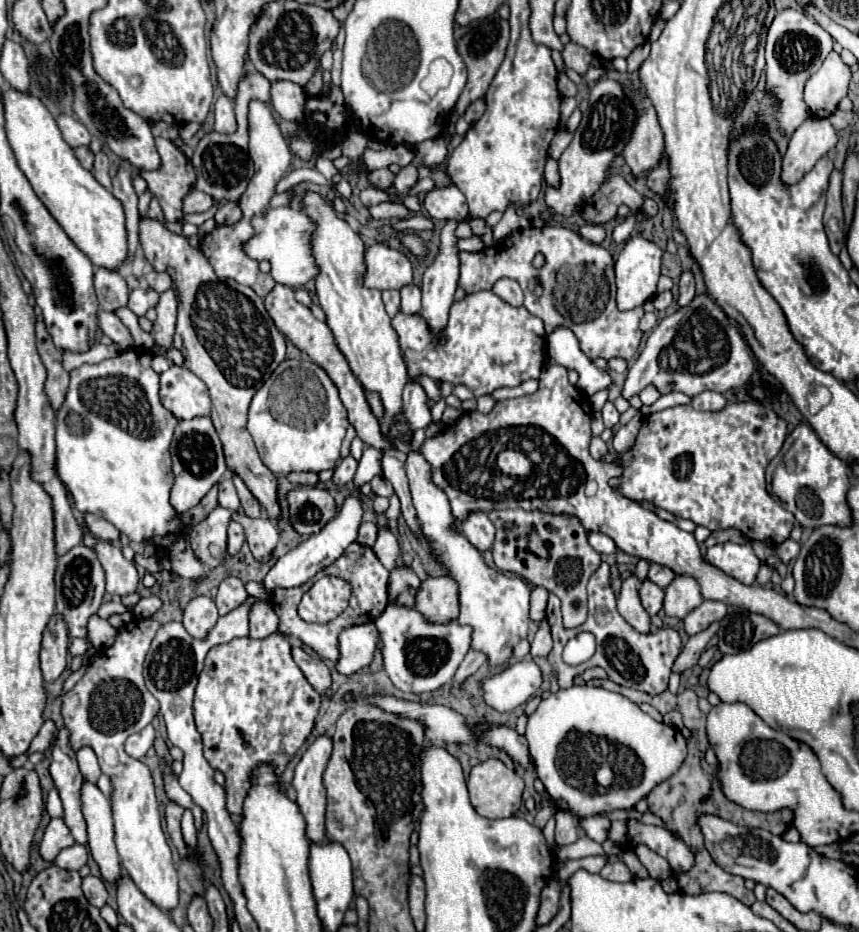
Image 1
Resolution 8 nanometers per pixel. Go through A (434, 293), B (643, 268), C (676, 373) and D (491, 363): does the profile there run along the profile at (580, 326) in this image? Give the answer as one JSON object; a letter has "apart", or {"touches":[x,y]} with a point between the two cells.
{"A":{"touches":[458,269]},"B":{"touches":[615,293]},"C":{"touches":[639,350]},"D":{"touches":[536,316]}}

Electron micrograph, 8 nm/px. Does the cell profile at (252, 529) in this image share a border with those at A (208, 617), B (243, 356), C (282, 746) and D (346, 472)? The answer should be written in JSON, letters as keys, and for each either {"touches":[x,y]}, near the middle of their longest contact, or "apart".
{"A":"apart","B":{"touches":[269,518]},"C":"apart","D":"apart"}

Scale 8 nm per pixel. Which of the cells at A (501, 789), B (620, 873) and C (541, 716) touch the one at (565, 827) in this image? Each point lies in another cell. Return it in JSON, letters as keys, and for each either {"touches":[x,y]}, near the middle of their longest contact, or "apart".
{"A":"apart","B":"apart","C":{"touches":[572,814]}}

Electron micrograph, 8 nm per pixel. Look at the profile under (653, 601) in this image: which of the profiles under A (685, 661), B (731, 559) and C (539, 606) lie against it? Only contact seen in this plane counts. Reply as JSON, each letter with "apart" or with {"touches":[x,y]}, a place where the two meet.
{"A":"apart","B":"apart","C":"apart"}

